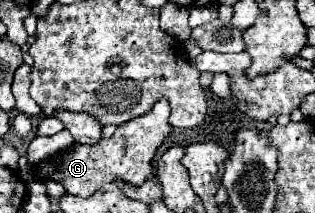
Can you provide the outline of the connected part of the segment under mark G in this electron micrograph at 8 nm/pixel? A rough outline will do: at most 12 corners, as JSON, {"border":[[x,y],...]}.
{"border":[[169,103],[97,145],[73,143],[31,169],[89,197],[113,181],[141,185],[171,131]]}

